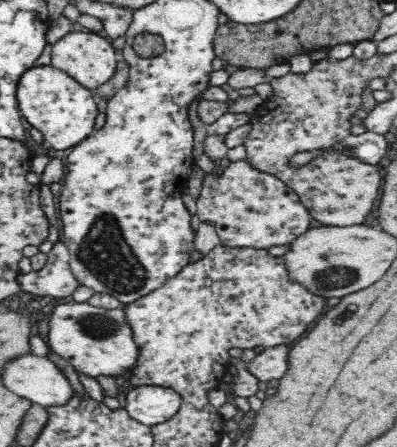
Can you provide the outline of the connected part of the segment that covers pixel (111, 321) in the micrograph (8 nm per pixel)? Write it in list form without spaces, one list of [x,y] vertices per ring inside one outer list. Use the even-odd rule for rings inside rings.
[[[74,302],[57,305],[50,318],[50,346],[56,354],[65,358],[77,372],[88,374],[94,379],[98,376],[111,376],[116,379],[134,372],[140,352],[134,343],[134,333],[126,312],[119,307],[115,310],[96,308],[89,303]]]

